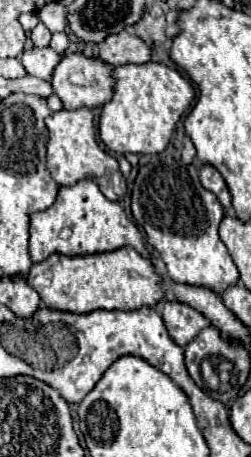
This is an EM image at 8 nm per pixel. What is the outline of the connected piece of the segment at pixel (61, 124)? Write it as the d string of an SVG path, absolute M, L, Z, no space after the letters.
M75 109L75 111L59 111L45 119L45 125L49 129L49 145L47 145L47 169L51 177L61 187L71 187L77 181L93 179L101 193L109 201L121 201L127 195L127 181L123 179L123 173L119 171L119 163L115 157L111 157L107 151L103 151L97 143L95 135L95 123L93 113L89 109Z

